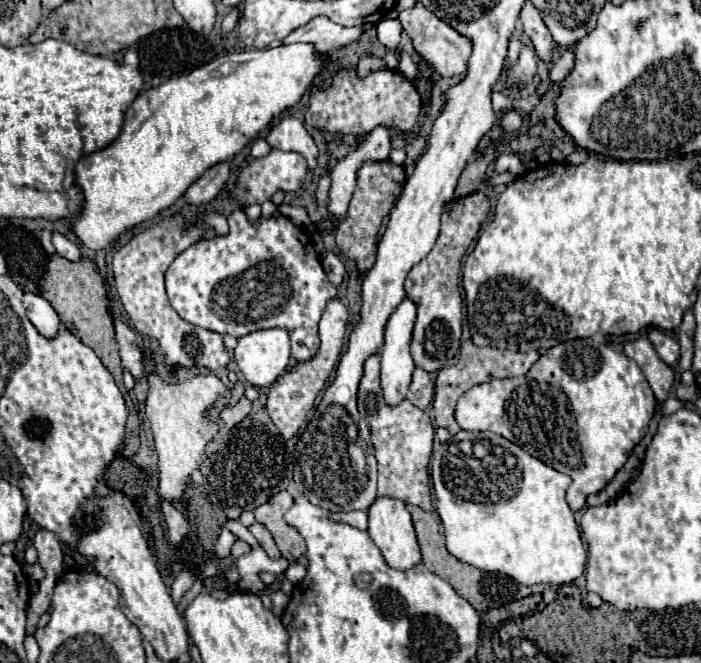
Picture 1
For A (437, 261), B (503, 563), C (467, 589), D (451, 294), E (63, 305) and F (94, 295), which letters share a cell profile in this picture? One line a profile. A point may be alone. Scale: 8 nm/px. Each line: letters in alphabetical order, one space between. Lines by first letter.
A D
B
C
E F

